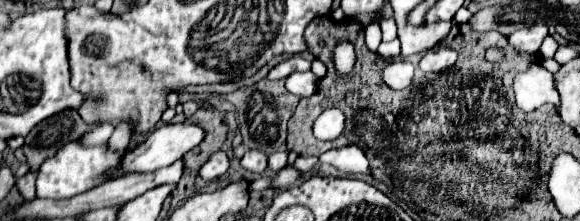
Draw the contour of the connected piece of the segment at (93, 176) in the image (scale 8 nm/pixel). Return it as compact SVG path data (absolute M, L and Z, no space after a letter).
M69 142L65 144L53 158L45 160L39 168L39 176L37 176L37 196L39 198L71 198L79 192L85 192L89 188L99 186L101 182L105 182L105 170L109 170L111 166L117 166L121 158L119 154L113 154L107 150L107 146L95 146L95 148L87 148L81 146L79 142Z

